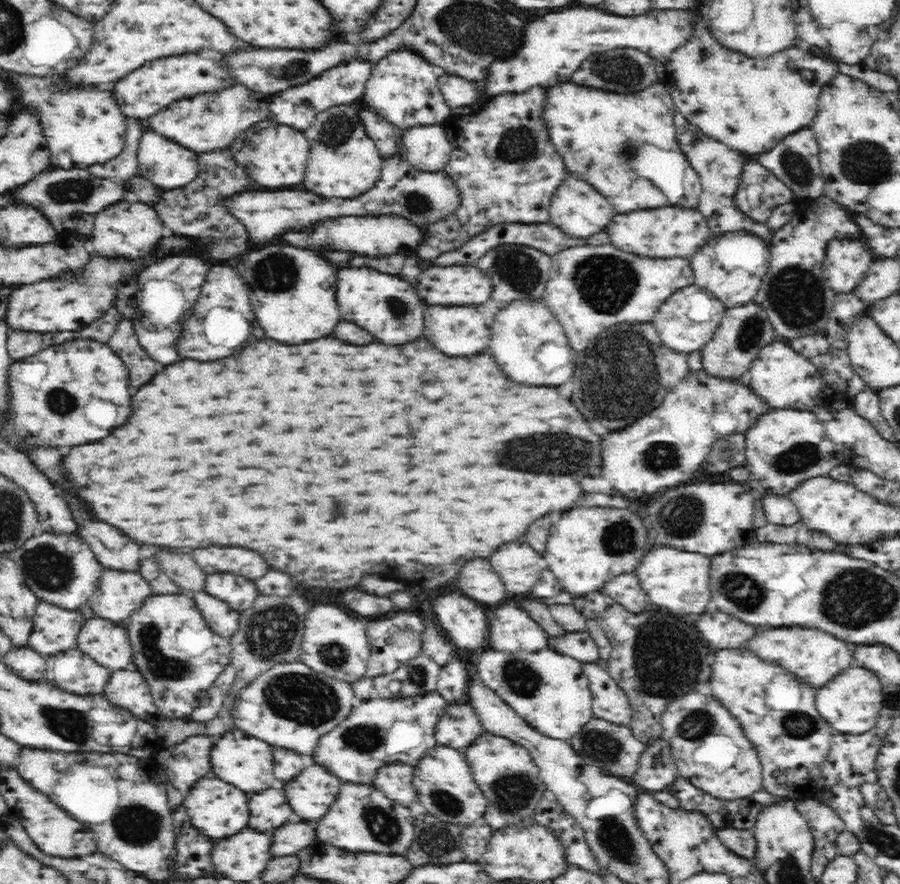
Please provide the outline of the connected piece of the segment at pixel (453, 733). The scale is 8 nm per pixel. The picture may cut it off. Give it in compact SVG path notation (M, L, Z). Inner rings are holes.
M450 703L436 725L434 736L440 745L465 750L484 732L484 725L472 705Z

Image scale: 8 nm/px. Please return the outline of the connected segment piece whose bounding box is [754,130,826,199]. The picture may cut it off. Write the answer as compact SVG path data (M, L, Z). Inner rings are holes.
M800 130L796 134L790 134L778 142L772 150L758 154L758 160L754 160L764 166L780 182L783 182L793 195L800 198L818 198L826 192L826 183L820 165L820 154L818 142L814 138L812 130Z

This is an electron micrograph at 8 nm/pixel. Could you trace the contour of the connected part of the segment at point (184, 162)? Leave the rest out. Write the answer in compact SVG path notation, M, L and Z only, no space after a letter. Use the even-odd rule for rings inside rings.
M146 132L138 150L140 174L162 190L182 188L198 175L197 156L154 132Z

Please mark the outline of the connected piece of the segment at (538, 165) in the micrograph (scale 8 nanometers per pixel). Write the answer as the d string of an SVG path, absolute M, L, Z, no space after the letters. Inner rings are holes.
M531 86L528 92L506 91L492 95L475 114L454 120L450 132L450 140L454 151L444 170L458 182L462 190L462 208L456 210L446 222L438 222L436 228L428 228L424 234L424 242L416 246L420 258L436 258L444 252L456 250L466 244L466 240L474 238L476 234L484 232L494 224L522 222L522 224L548 223L551 206L550 198L564 179L566 165L556 146L550 140L549 126L545 121L548 102L548 88L545 86Z

